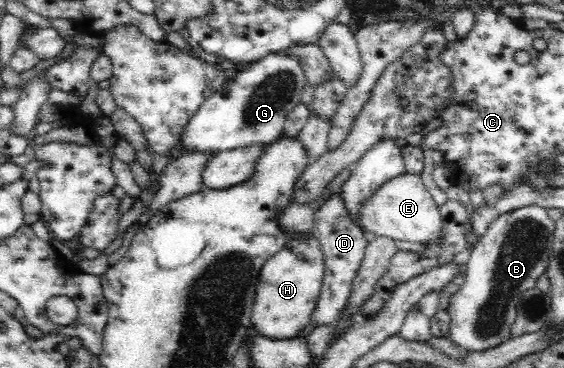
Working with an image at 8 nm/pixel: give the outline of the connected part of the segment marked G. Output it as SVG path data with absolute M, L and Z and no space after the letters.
M270 52L264 58L258 58L256 62L250 62L250 66L244 70L236 71L232 79L228 79L221 92L214 92L205 98L196 114L187 122L183 130L180 146L184 145L186 152L202 151L203 153L217 154L220 150L234 150L240 146L250 146L256 142L271 144L280 136L287 114L300 104L300 92L304 90L307 78L300 61L283 54Z

